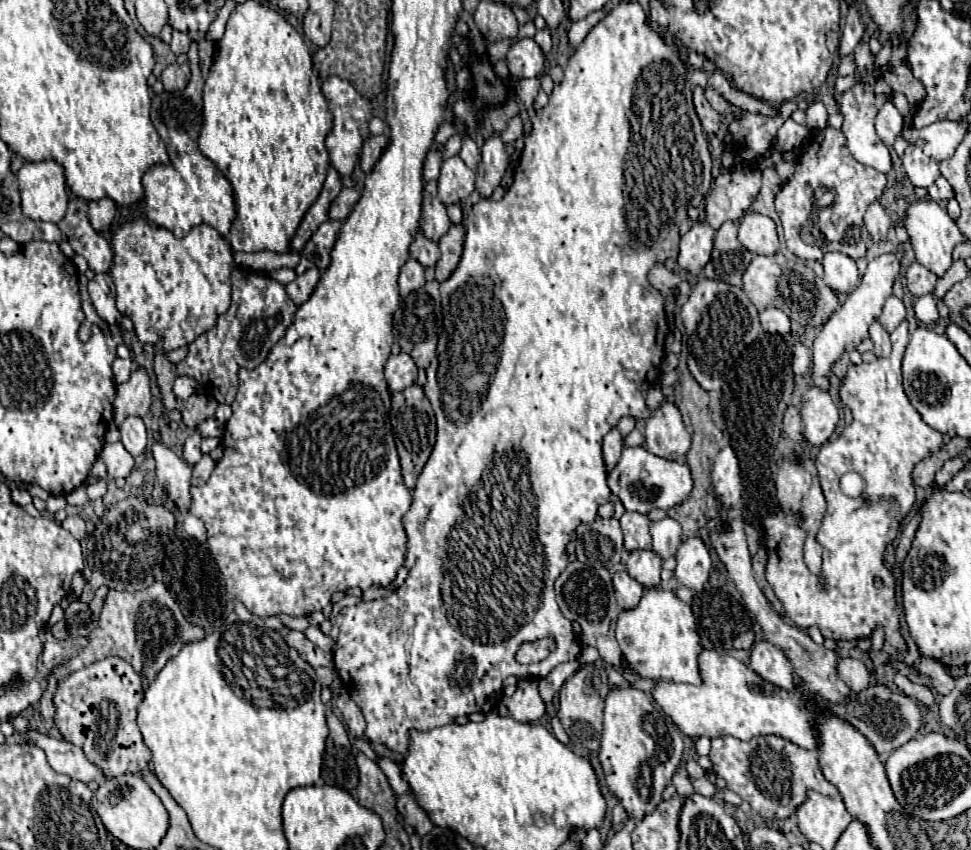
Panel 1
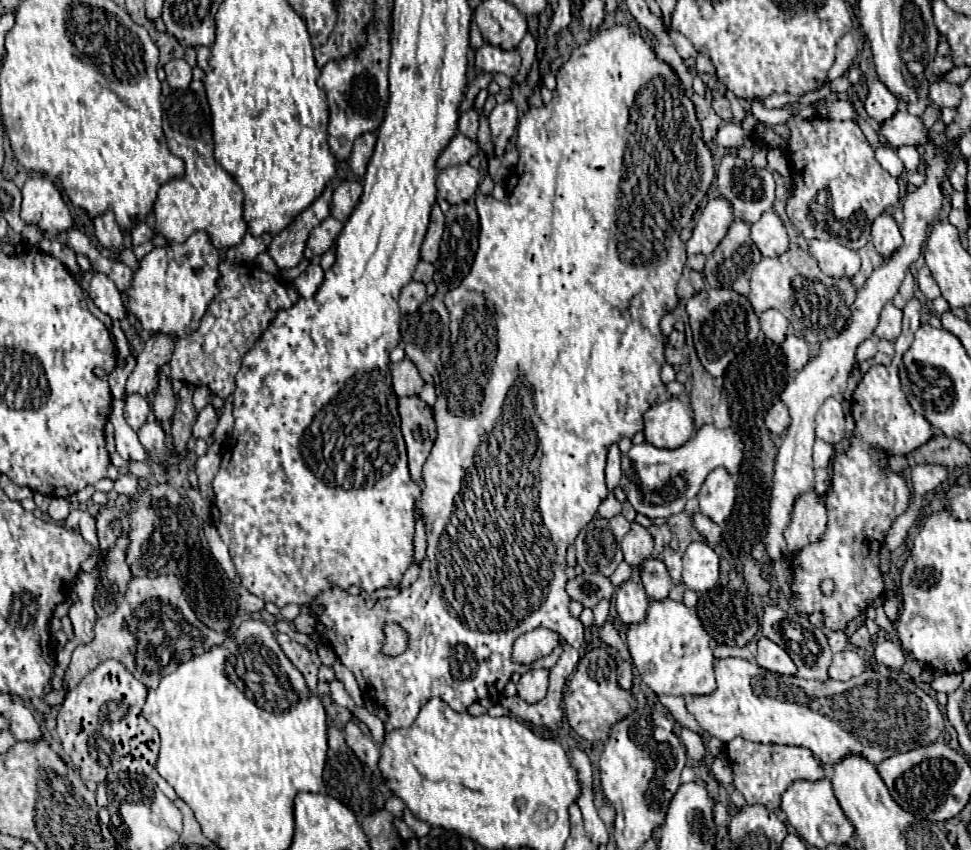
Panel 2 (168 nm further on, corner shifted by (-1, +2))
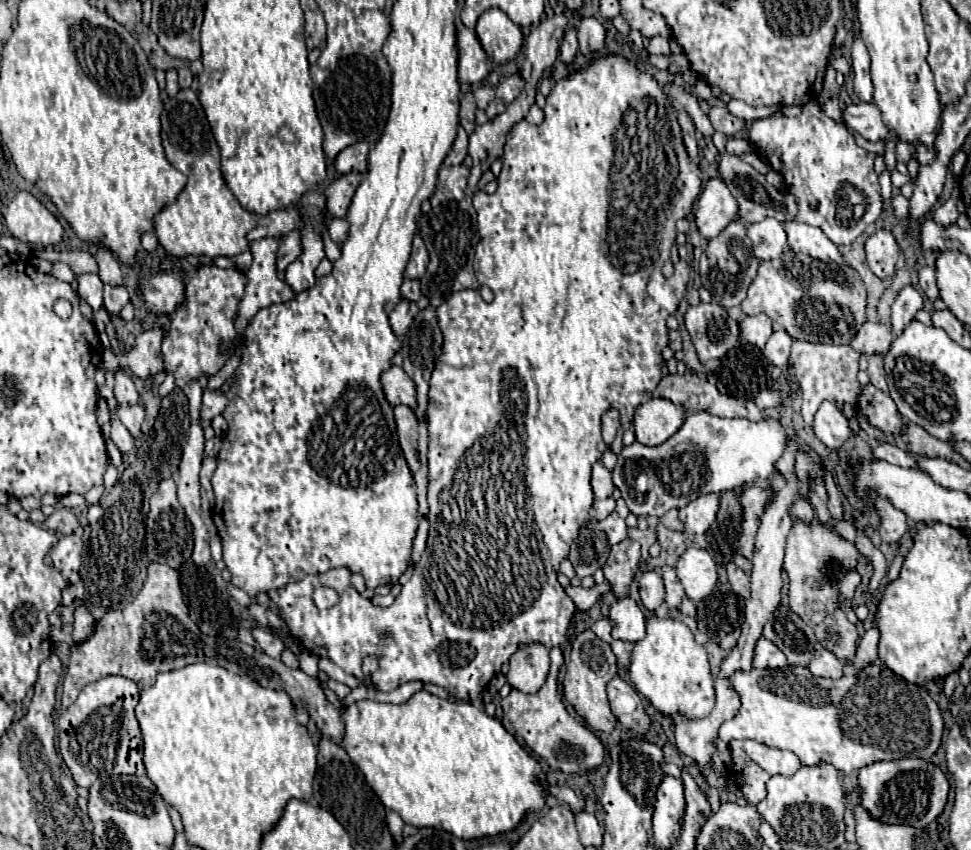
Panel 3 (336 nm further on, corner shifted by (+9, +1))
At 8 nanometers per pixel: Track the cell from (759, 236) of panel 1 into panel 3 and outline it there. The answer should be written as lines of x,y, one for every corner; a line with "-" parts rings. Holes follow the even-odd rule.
765,218
763,222
751,224
747,234
753,242
753,252
759,260
773,260
779,258
787,246
787,234
783,224
775,218

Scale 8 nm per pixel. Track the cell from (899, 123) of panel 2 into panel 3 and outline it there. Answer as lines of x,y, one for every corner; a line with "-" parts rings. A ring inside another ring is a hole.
859,102
859,104
847,104
841,114
841,122
849,132
861,134
865,140
877,142
887,136
887,126
881,120
881,112
875,104

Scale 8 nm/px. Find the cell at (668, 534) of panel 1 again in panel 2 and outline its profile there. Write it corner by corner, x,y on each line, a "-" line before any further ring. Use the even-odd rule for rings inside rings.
669,545
663,547
661,555
663,555
663,563
669,569
669,575
673,577
675,583
679,583
681,581
681,555
677,551
673,551

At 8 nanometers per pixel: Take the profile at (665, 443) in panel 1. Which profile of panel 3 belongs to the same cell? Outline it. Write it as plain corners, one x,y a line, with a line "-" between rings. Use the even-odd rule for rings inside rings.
651,398
637,406
633,428
637,442
645,446
659,446
671,438
683,424
685,412
665,398

